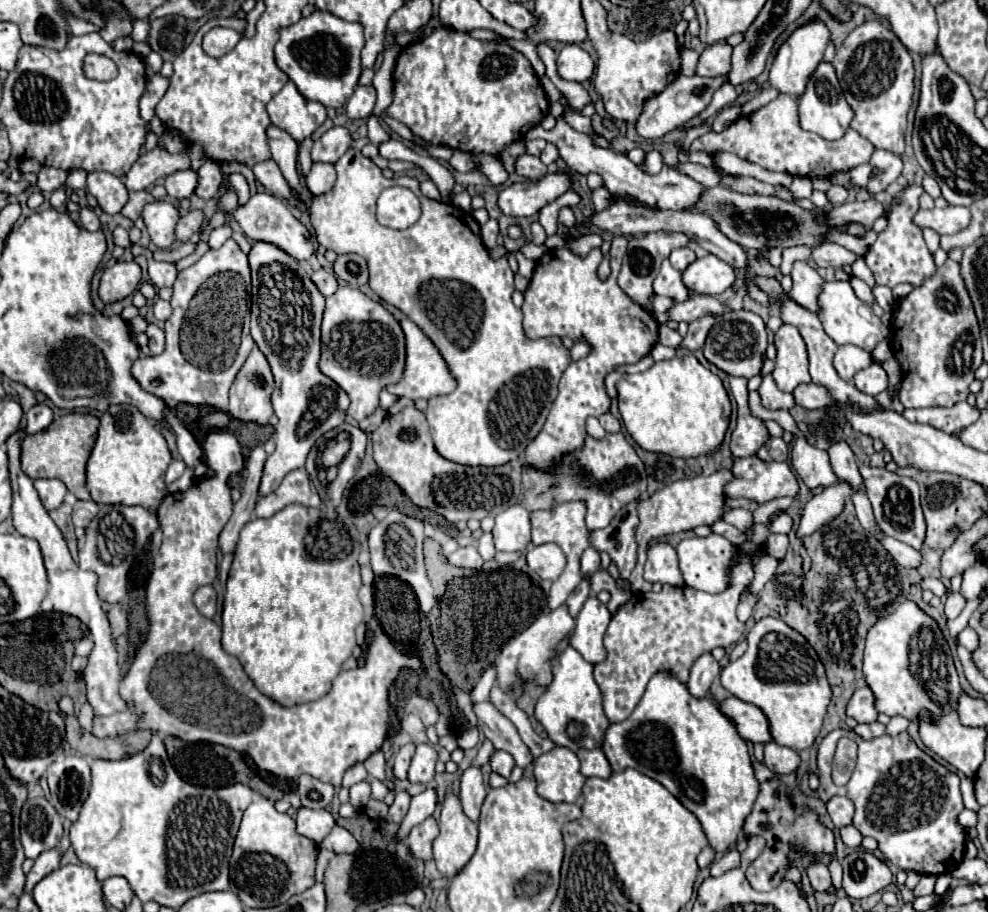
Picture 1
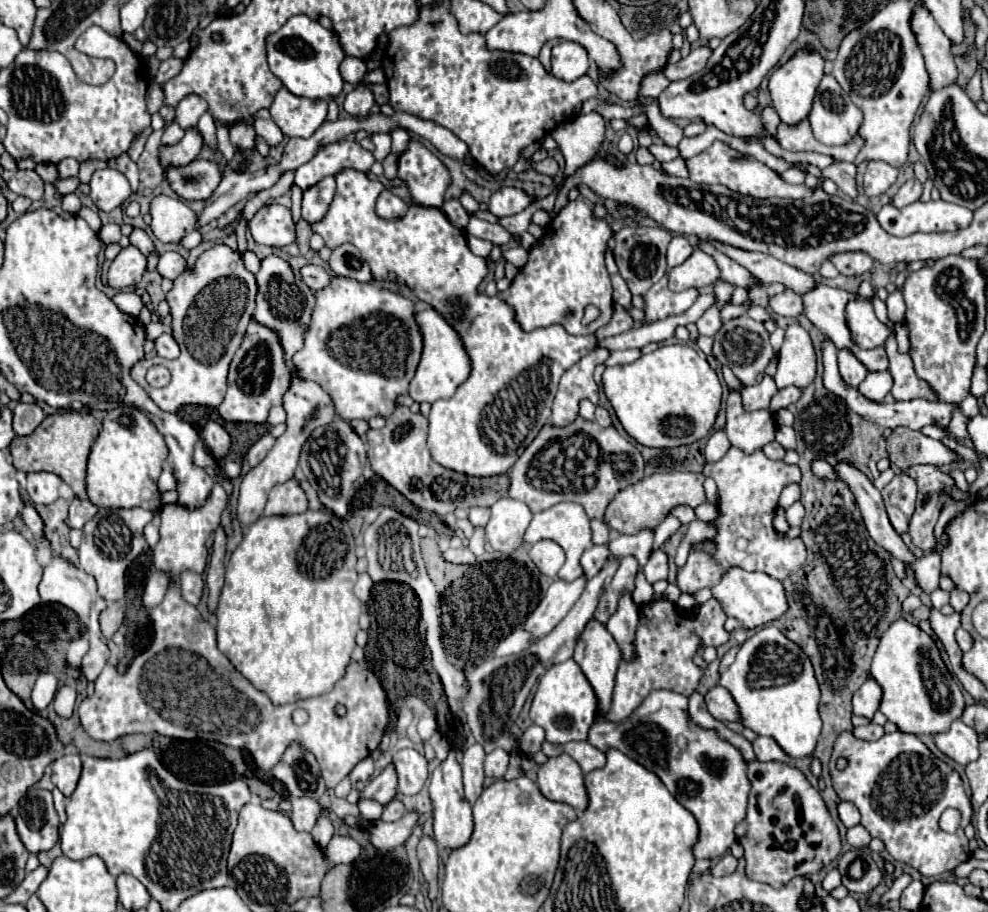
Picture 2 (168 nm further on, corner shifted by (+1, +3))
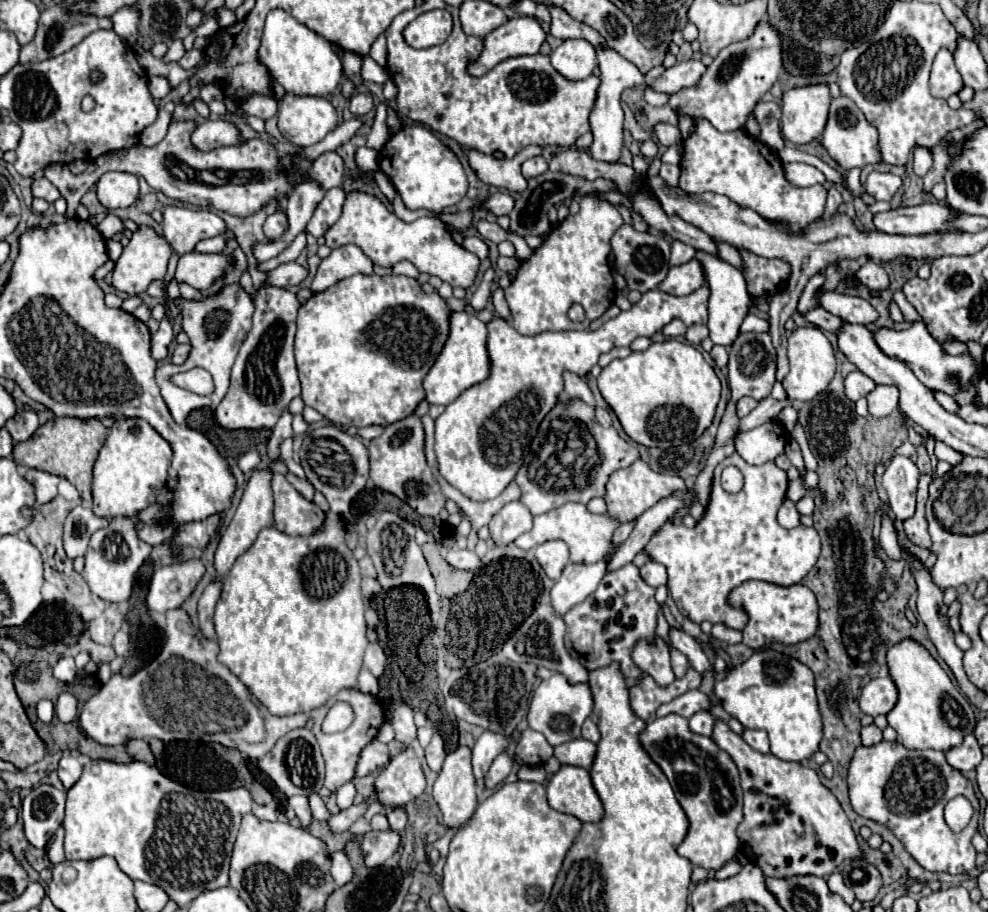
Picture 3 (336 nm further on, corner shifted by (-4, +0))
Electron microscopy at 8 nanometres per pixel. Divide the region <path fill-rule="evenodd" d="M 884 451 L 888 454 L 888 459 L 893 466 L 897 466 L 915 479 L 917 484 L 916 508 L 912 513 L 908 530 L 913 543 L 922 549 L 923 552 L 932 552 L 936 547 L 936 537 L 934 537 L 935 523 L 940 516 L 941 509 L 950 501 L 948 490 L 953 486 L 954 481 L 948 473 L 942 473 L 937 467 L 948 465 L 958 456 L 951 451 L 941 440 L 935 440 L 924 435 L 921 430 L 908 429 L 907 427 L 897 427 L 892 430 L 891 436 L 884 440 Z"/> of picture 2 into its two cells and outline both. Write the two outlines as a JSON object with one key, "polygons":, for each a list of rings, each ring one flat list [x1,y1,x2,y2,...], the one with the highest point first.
{"polygons":[[[897,427,891,436,884,440,884,451,893,466,906,472,912,465,929,464,934,466,948,465,958,456,941,440,924,435,921,430]],[[929,464,912,465,906,473,917,484,916,508,912,513,908,530,913,543,923,552,932,552,936,547,935,523,941,509,950,501,948,490,954,481,948,473,942,473,938,466]]]}

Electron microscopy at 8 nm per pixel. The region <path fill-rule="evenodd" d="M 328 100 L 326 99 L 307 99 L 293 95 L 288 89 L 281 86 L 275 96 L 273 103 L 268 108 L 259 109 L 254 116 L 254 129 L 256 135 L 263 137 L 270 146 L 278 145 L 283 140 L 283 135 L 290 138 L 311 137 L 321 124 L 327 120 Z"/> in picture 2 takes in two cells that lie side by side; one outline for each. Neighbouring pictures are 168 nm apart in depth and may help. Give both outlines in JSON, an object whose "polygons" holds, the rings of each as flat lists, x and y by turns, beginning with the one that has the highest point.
{"polygons":[[[281,86,268,109,283,135,307,139,327,120,327,104,326,99,299,97]],[[268,108,259,109,255,113,254,127,256,135,263,137,270,146,278,145,283,140,283,132,273,121]]]}

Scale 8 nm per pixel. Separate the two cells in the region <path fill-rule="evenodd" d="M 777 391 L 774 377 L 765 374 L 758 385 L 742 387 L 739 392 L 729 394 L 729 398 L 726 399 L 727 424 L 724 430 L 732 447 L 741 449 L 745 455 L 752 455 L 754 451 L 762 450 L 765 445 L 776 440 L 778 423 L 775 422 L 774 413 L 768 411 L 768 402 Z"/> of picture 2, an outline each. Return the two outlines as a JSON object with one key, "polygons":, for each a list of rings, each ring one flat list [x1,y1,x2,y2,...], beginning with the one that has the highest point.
{"polygons":[[[765,374,758,385,742,387,739,390,742,407,748,412,768,409,768,402,777,391,774,377]],[[731,392,726,400,727,424,724,430,732,447,741,449,745,455,752,455,776,440,778,423,775,422,774,413,768,409,745,411,740,392]]]}

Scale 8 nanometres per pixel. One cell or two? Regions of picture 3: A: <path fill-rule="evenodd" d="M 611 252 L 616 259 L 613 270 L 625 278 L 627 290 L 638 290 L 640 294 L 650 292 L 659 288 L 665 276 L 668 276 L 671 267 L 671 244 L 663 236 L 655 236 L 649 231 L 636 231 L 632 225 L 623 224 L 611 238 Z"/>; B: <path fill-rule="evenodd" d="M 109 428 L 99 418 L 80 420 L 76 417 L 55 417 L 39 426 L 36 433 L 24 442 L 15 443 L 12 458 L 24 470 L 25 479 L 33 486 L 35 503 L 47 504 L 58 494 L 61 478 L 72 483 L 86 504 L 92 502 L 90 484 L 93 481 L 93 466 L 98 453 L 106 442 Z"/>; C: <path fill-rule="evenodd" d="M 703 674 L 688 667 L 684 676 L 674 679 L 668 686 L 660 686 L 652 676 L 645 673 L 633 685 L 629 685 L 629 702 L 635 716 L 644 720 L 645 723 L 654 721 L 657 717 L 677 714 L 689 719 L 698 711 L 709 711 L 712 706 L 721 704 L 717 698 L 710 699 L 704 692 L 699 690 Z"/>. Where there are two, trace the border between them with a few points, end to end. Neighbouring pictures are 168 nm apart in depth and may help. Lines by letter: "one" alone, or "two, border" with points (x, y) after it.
A: one
B: two, border (26, 469), (34, 467), (61, 477)
C: two, border (698, 689), (689, 689), (663, 703), (655, 711), (657, 716)

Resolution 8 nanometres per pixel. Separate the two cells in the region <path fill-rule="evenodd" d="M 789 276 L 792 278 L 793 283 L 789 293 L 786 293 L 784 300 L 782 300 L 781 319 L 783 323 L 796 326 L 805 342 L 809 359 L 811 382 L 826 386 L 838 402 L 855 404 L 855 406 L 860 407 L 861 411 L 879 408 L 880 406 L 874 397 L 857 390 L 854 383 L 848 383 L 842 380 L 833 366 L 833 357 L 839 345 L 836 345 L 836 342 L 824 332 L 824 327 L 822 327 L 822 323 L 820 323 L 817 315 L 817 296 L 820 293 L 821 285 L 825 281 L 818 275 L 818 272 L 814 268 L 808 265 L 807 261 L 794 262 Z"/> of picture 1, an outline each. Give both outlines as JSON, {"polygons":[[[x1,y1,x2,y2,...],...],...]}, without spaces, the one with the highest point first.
{"polygons":[[[796,261,789,275,792,278,790,296,796,303,804,308,817,313,817,296,821,285,825,282,807,261]],[[786,293,786,296,784,296,781,307,782,322,791,324,791,326,796,326,805,342,809,359,811,382,816,382,816,384,826,386,838,402,855,404,855,406,860,407,861,411,869,411,874,408,879,408,880,406,874,397,860,392,860,390,857,390,856,386,854,386,854,383,845,382,840,378,840,376,838,376,838,373,833,366,833,357,837,348,839,348,839,345,836,345,836,342,834,342,834,340,824,332,824,327,822,327,822,323,820,323,817,313,804,308,804,306,800,306,800,304,796,303,795,300,792,299,790,293]]]}

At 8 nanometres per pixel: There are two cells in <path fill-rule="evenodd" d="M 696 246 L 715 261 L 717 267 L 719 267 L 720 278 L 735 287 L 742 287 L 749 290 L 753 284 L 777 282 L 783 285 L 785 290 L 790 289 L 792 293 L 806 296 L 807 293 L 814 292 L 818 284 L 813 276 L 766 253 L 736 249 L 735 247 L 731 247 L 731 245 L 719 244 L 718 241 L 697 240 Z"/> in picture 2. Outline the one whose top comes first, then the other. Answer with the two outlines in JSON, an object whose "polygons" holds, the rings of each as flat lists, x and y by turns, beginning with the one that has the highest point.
{"polygons":[[[697,240,696,246,704,253,707,253,707,256,712,257,712,260,715,261,717,267,719,267,720,278,725,282,729,282,730,285,735,287,742,287,746,290,749,290,753,284,758,284,758,280,754,275,747,271,739,263,735,263,731,258,727,257,727,254,721,253,710,241,707,240]],[[718,241,710,242,721,253,727,254,727,257,731,258,732,261,739,263,751,272,759,283,777,282,783,285,785,290,790,289,792,293,797,293,800,296,806,296,807,293,814,292,817,287,818,283,813,276,784,263,784,261,780,261,772,255,736,249,731,245,719,244]]]}

